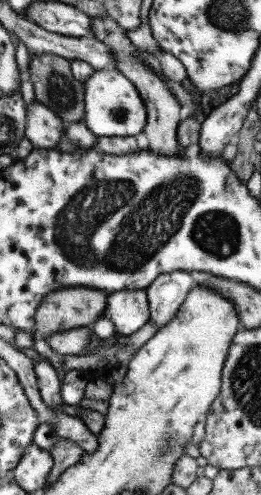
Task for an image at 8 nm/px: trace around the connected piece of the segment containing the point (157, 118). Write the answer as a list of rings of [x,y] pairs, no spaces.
[[[91,17],[92,33],[97,40],[101,40],[107,48],[111,48],[114,56],[114,65],[137,88],[147,109],[147,122],[143,133],[149,139],[148,147],[158,154],[178,156],[183,153],[183,147],[177,139],[178,125],[183,119],[183,111],[179,100],[172,94],[166,81],[139,55],[137,47],[129,41],[124,30],[109,17]]]

